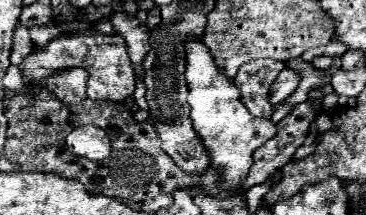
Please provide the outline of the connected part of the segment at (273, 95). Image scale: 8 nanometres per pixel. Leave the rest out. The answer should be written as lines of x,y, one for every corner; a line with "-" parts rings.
285,67
269,87
269,101
275,105
283,103
297,89
297,85
299,85
299,75
293,69

